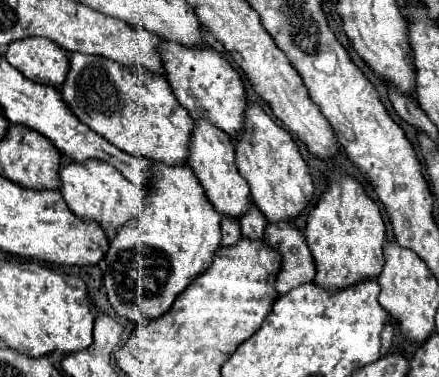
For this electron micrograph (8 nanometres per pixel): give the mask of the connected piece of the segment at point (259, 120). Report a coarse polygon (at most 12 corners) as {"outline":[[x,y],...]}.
{"outline":[[257,103],[235,141],[239,175],[269,223],[315,191],[295,141]]}

